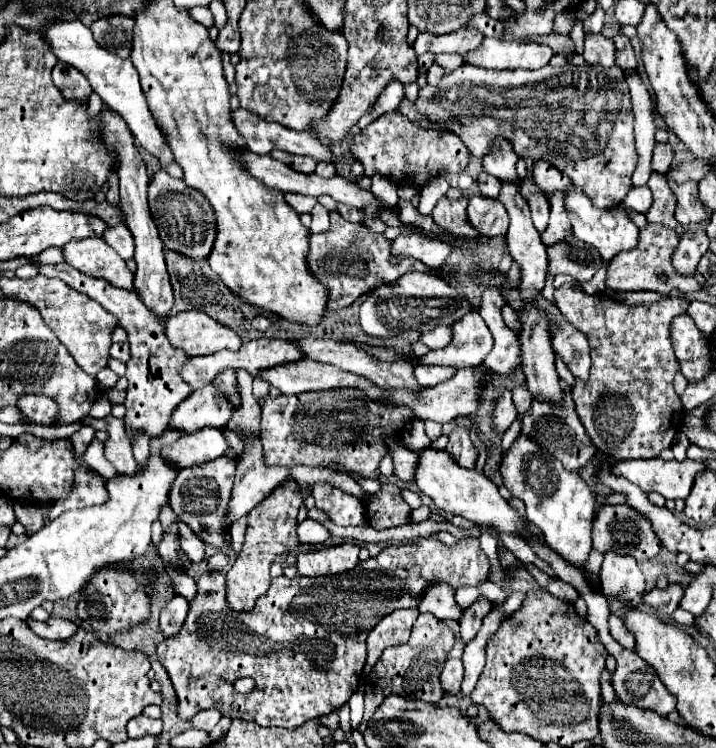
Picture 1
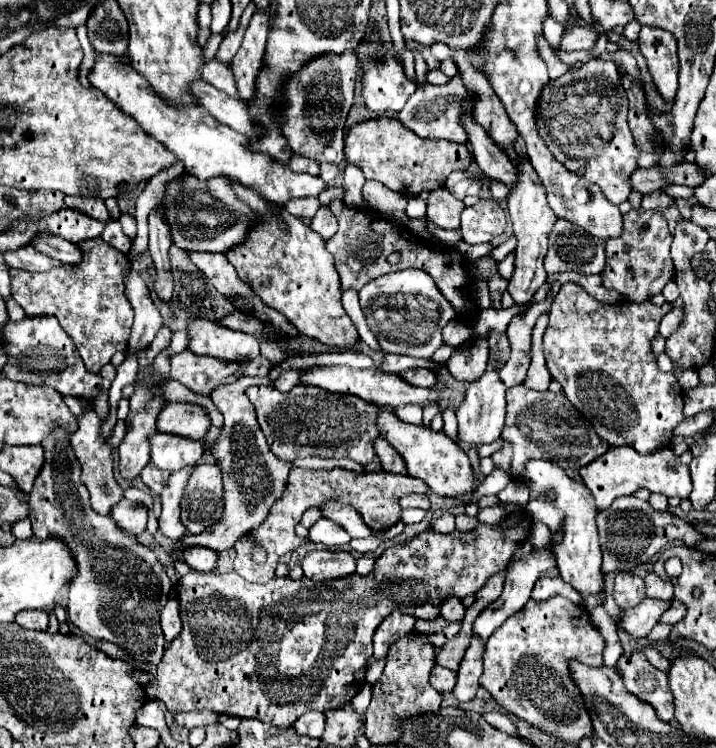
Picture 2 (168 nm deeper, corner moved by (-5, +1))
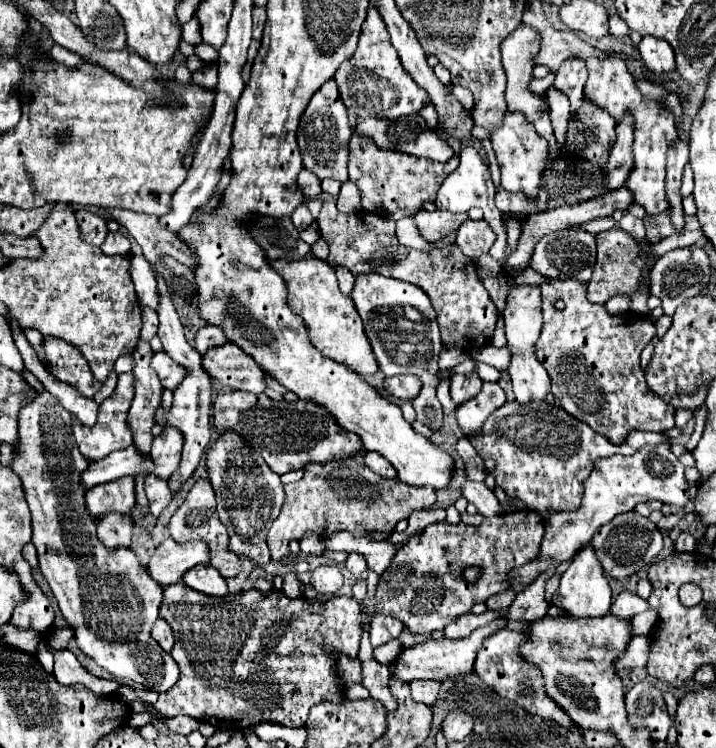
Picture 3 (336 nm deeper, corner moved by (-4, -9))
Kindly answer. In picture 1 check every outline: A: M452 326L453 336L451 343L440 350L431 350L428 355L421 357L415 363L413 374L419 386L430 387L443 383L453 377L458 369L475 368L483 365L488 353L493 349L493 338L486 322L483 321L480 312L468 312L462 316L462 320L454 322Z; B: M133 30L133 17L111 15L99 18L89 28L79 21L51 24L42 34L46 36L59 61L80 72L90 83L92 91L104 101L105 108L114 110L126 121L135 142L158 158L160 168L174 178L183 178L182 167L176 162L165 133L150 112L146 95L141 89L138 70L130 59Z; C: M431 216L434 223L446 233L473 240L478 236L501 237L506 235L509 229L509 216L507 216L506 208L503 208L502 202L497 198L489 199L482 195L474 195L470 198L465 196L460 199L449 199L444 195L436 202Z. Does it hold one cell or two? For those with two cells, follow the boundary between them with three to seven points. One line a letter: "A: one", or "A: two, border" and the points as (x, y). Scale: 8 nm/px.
A: two, border (419, 361), (423, 364), (446, 365), (456, 370)
B: two, border (90, 28), (93, 39), (100, 46), (116, 53), (120, 57), (129, 58)
C: two, border (469, 198), (466, 201), (465, 208), (466, 220), (479, 235)

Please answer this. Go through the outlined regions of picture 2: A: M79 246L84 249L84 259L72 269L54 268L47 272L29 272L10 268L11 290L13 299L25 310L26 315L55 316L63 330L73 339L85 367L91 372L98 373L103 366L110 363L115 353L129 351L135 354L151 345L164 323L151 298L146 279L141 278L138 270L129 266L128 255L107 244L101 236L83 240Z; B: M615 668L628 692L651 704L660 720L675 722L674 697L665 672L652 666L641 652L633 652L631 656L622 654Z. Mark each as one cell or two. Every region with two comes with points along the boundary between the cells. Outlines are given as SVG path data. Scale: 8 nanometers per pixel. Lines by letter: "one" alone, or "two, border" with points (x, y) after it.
A: two, border (129, 266), (123, 271), (124, 292), (133, 310), (133, 321), (127, 341), (128, 350)
B: one

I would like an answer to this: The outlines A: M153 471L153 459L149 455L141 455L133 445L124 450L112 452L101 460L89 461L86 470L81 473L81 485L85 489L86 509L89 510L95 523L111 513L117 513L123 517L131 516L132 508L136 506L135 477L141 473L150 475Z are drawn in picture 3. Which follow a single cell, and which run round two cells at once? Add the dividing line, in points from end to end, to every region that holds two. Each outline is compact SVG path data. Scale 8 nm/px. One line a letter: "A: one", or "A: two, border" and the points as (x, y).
A: two, border (135, 476), (126, 475), (118, 477), (111, 481), (94, 485), (85, 491)

